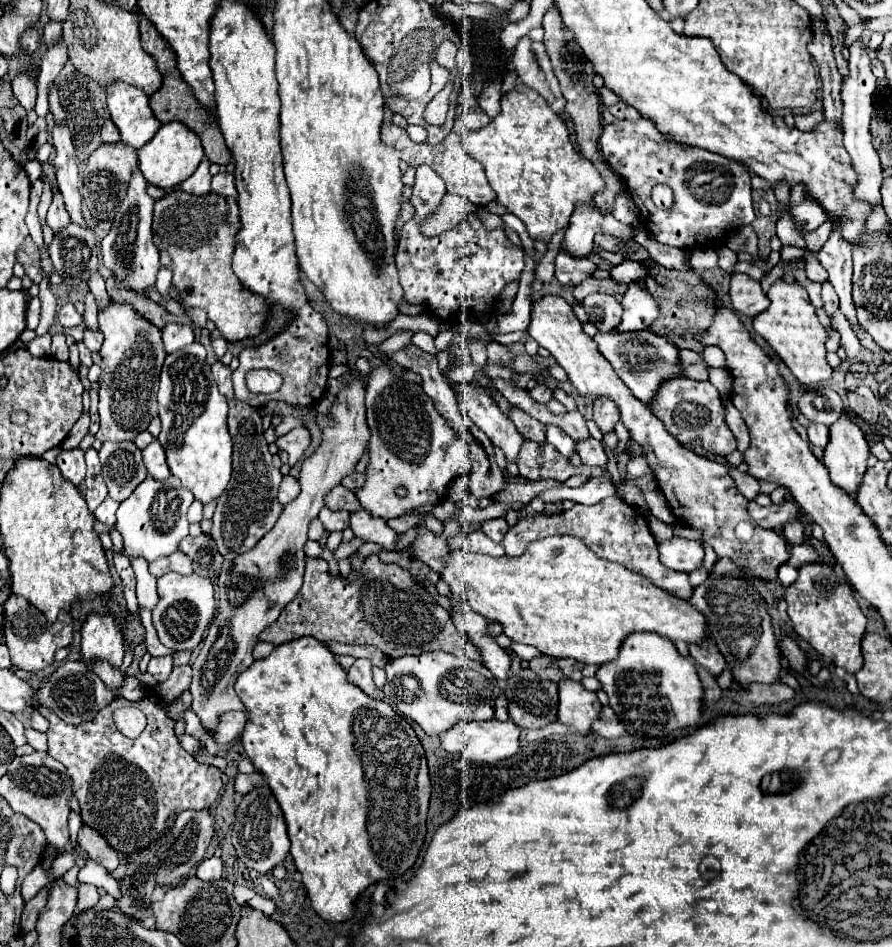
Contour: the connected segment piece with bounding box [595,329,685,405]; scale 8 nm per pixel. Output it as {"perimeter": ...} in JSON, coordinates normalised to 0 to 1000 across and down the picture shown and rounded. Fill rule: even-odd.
{"perimeter":[[[728,347],[701,352],[701,354],[687,354],[687,352],[669,352],[667,362],[674,371],[674,375],[687,385],[694,400],[707,411],[707,415],[723,428],[732,423],[732,419],[739,415],[741,407],[757,398],[768,398],[761,377],[761,366],[748,356],[732,352]]]}

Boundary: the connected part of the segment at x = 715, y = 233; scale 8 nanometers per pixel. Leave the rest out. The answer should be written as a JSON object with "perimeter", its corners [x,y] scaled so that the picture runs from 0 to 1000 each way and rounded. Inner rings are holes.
{"perimeter":[[[714,126],[714,128],[689,128],[685,132],[676,134],[676,140],[672,145],[674,162],[678,170],[683,170],[685,178],[694,183],[716,221],[716,231],[719,238],[739,254],[752,261],[761,263],[781,263],[781,261],[795,261],[795,263],[806,263],[820,246],[824,246],[828,240],[840,238],[846,231],[846,221],[842,212],[842,189],[840,181],[833,172],[826,172],[822,168],[815,168],[811,164],[797,162],[793,157],[766,153],[766,151],[754,151],[746,147],[746,143],[732,132],[730,126]],[[737,195],[750,195],[757,204],[757,219],[754,221],[737,221],[730,212],[730,200]]]}

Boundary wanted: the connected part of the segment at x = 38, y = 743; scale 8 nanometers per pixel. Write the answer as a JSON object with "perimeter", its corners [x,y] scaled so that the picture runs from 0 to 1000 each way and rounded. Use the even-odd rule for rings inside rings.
{"perimeter":[[[30,770],[28,772],[28,778],[30,778],[30,785],[39,791],[39,793],[53,793],[53,776],[50,774],[44,774],[39,770]]]}

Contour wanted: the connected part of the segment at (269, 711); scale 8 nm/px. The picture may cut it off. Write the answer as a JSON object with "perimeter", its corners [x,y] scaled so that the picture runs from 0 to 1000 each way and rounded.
{"perimeter":[[[337,673],[333,677],[317,679],[317,681],[308,683],[302,694],[288,696],[281,704],[277,704],[266,715],[263,730],[272,738],[275,751],[279,753],[279,757],[277,757],[279,761],[275,763],[275,770],[270,776],[272,791],[275,791],[277,799],[281,801],[281,806],[286,808],[286,812],[293,814],[297,818],[297,823],[302,825],[302,831],[320,859],[322,878],[324,878],[324,886],[326,886],[326,903],[328,903],[333,920],[340,924],[340,935],[344,937],[349,958],[353,960],[353,964],[358,968],[362,968],[367,973],[387,973],[396,966],[396,951],[409,937],[414,937],[416,932],[427,930],[427,928],[438,928],[438,926],[443,928],[443,926],[452,924],[459,916],[463,916],[463,911],[467,907],[467,901],[470,901],[476,880],[479,880],[476,867],[479,867],[481,839],[483,839],[483,827],[481,827],[474,789],[472,789],[465,772],[461,770],[461,766],[450,755],[445,755],[438,744],[434,744],[432,740],[416,738],[414,734],[402,730],[400,723],[391,721],[387,706],[376,698],[376,692],[371,690],[371,685],[362,679],[358,679],[353,673]]]}

